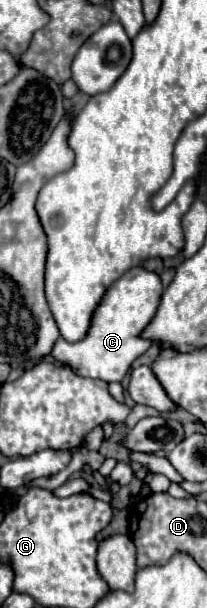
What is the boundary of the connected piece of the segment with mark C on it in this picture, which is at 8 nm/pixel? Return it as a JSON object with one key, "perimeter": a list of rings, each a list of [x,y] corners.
{"perimeter":[[[144,267],[128,269],[104,295],[102,303],[98,305],[92,327],[86,339],[78,343],[68,343],[62,337],[52,347],[52,357],[64,361],[76,375],[80,377],[96,377],[102,381],[122,381],[128,373],[132,361],[140,357],[152,345],[150,339],[142,337],[142,331],[152,321],[160,297],[162,297],[162,281],[160,275],[154,271],[146,271]]]}

